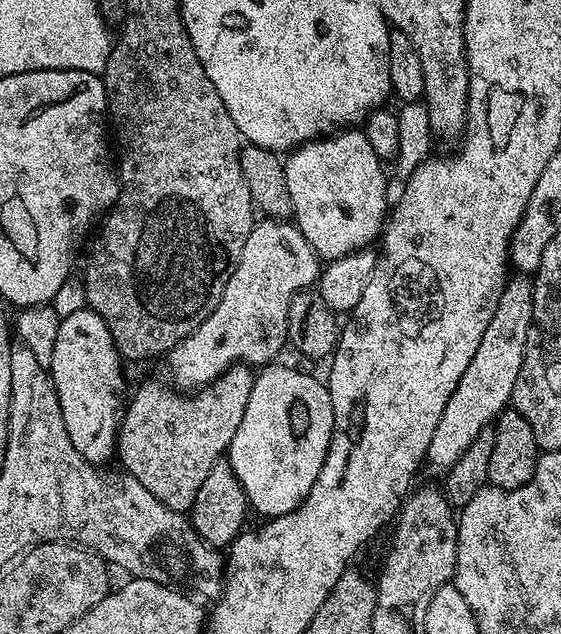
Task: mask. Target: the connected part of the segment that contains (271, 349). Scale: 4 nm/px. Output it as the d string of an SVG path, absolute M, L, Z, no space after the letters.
M287 220L256 221L249 232L249 240L245 240L245 248L241 248L241 260L237 260L237 268L229 276L225 292L221 292L217 308L213 308L210 316L166 355L167 370L172 378L170 381L180 391L194 392L219 378L230 366L246 364L252 368L262 368L274 363L283 346L288 345L289 304L293 296L297 296L297 292L318 283L320 269L319 255L311 247L309 240L305 240L298 226Z

